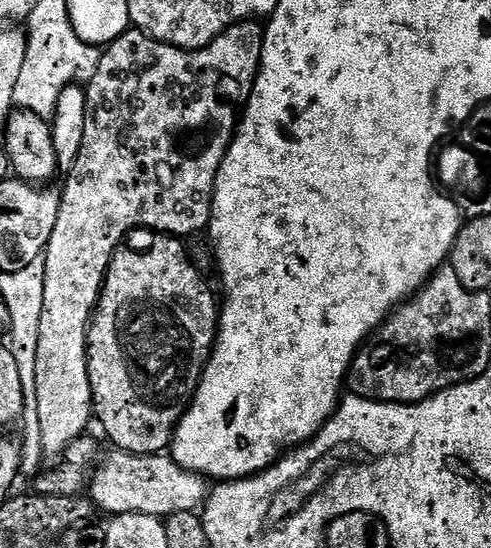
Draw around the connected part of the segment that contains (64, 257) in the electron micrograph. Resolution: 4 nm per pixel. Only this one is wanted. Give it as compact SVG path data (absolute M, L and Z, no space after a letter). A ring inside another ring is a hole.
M257 22L232 24L226 32L219 34L206 48L190 50L176 48L164 44L162 40L154 40L145 32L130 30L123 33L101 53L101 61L95 74L88 80L85 88L85 129L83 130L83 146L79 146L79 154L72 168L68 169L65 189L60 189L61 205L59 218L55 218L55 230L51 230L49 245L43 253L45 265L45 281L43 282L43 314L39 314L39 350L35 354L35 398L39 414L39 430L42 431L42 450L46 457L66 455L67 450L80 436L86 435L85 428L94 419L93 395L89 381L89 326L93 312L97 309L97 299L101 297L101 288L105 285L105 275L113 254L126 243L125 235L136 228L150 228L153 234L164 234L174 238L192 238L204 233L209 227L209 219L213 216L213 187L221 169L223 158L229 149L239 123L239 117L248 104L257 74L261 70L261 55L265 45L265 29Z

